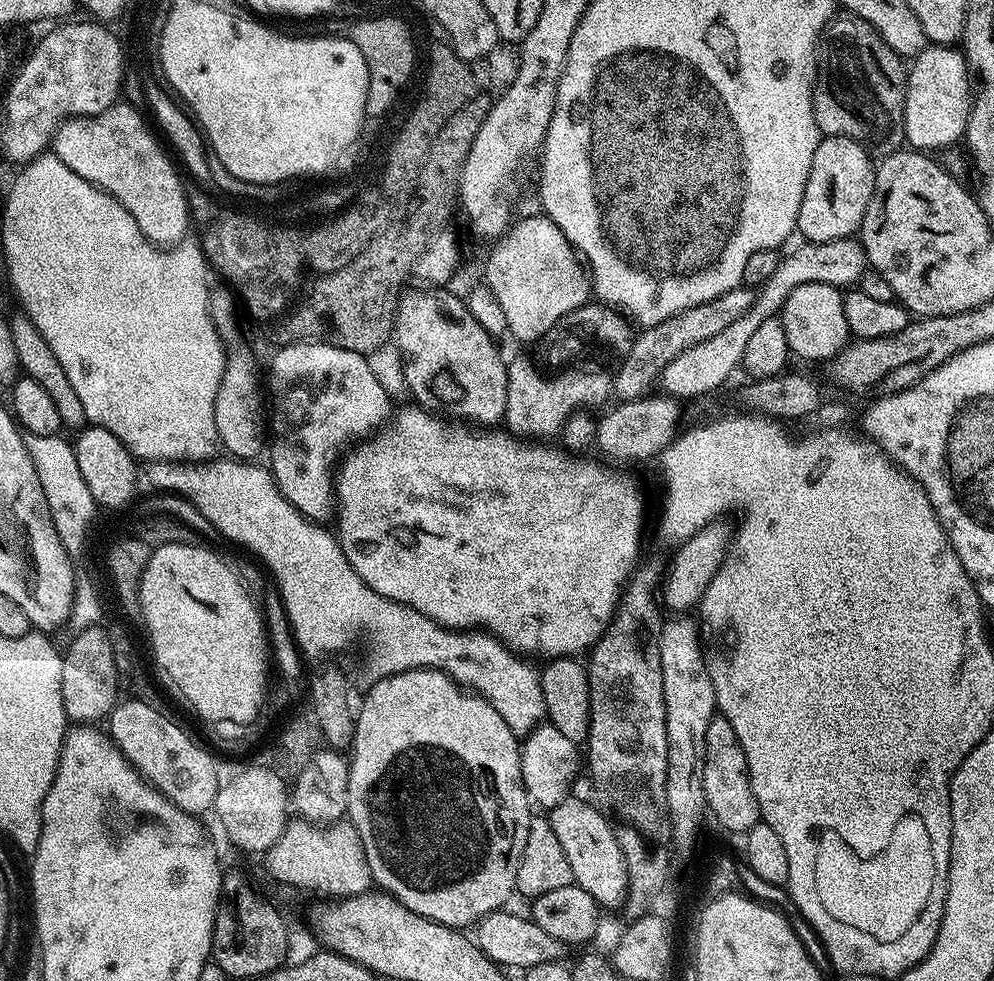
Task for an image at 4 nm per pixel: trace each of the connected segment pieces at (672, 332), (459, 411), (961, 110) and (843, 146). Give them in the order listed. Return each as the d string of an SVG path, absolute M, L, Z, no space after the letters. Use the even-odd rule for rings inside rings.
M750 286L732 288L726 294L716 296L710 303L684 309L677 316L643 329L633 339L630 350L621 359L623 362L620 368L612 376L613 397L621 403L645 397L652 390L667 363L673 361L682 350L704 342L706 338L714 337L721 330L726 330L731 322L736 322L752 308L756 295L757 291Z
M430 290L424 295L426 296L418 297L413 304L403 305L394 328L394 344L396 340L401 354L404 355L404 380L408 383L413 398L420 403L417 405L444 418L453 416L452 420L456 422L473 420L476 423L473 425L476 426L499 425L506 410L508 364L496 349L497 341L486 330L482 330L478 322L474 322L467 303L451 296L448 290Z
M929 46L911 61L904 99L904 138L913 149L925 154L935 148L960 144L968 125L972 86L964 53L956 46Z
M824 136L818 150L814 150L814 162L810 162L810 174L806 178L806 190L802 194L802 206L798 210L796 219L799 235L804 235L805 241L814 244L855 237L860 231L860 223L863 222L866 210L870 206L875 181L876 164L861 144L841 136Z

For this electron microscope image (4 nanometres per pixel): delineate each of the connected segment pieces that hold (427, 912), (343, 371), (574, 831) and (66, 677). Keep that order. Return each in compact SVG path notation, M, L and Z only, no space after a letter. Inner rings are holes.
M412 668L409 672L397 672L395 676L380 678L375 681L377 684L369 690L364 696L364 701L359 701L358 711L356 712L356 733L350 745L350 759L348 760L348 811L347 819L354 826L354 830L358 830L358 838L362 838L362 850L366 850L366 862L370 862L370 874L373 881L388 895L394 897L398 902L402 902L402 906L406 906L410 910L414 910L414 914L422 914L422 918L433 920L439 924L446 925L447 928L457 930L463 929L463 924L468 926L475 925L476 921L482 917L488 916L491 912L501 911L505 907L504 904L516 892L516 875L518 874L518 862L522 858L522 850L526 850L526 834L530 830L530 822L534 815L533 809L530 807L530 801L523 786L522 770L520 769L521 741L510 730L510 726L506 726L506 722L502 722L502 714L498 714L498 710L494 710L492 703L485 696L477 694L475 691L469 690L467 687L461 686L452 679L446 672L439 672L437 668Z
M286 344L275 351L268 380L266 376L266 396L270 401L267 463L285 498L307 520L326 522L322 520L330 519L332 507L338 504L332 467L340 451L382 427L392 412L392 400L359 352L329 344Z
M564 799L550 812L554 834L558 834L558 843L570 861L573 881L586 890L586 894L590 894L601 909L616 908L619 904L621 907L628 894L628 874L616 829L595 803L587 804L584 800L574 799Z
M97 626L79 631L68 652L63 653L62 702L69 721L76 726L92 726L111 716L118 703L116 697L116 659L112 649L112 636Z

